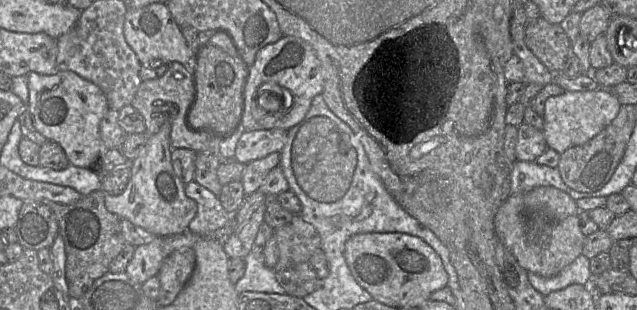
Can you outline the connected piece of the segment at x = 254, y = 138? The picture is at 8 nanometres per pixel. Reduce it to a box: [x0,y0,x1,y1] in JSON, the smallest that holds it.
[234,129,288,165]

